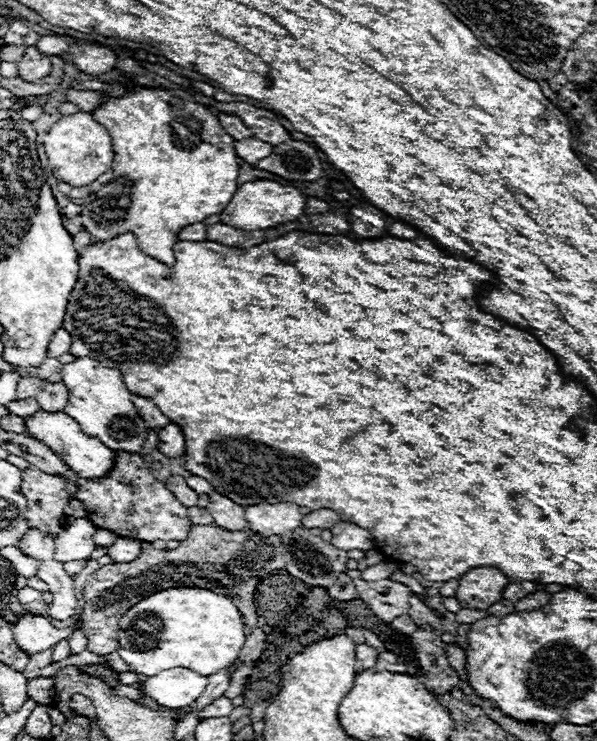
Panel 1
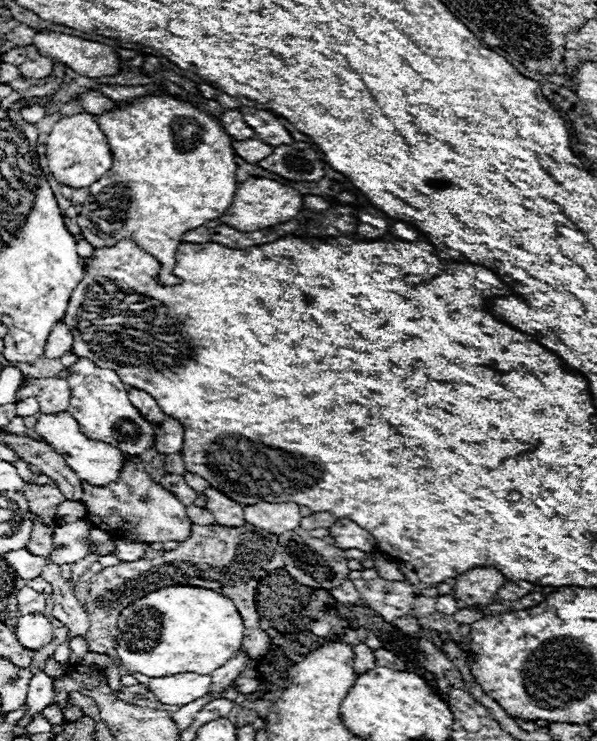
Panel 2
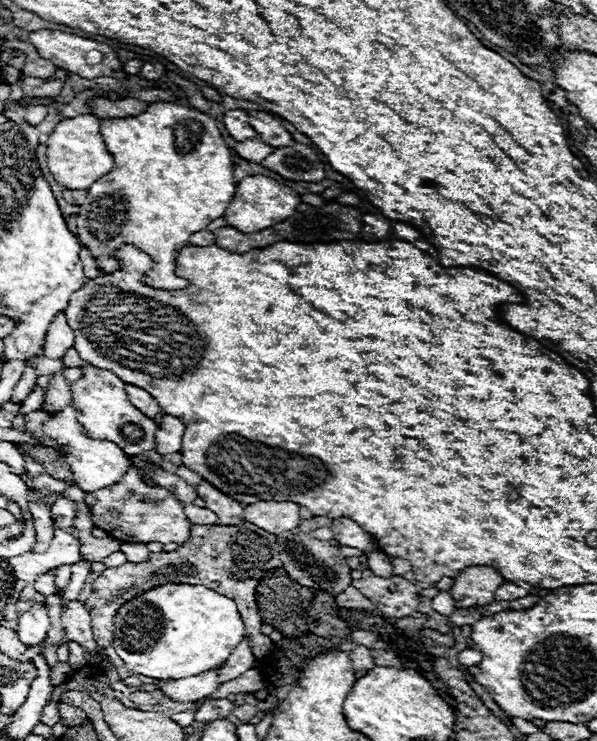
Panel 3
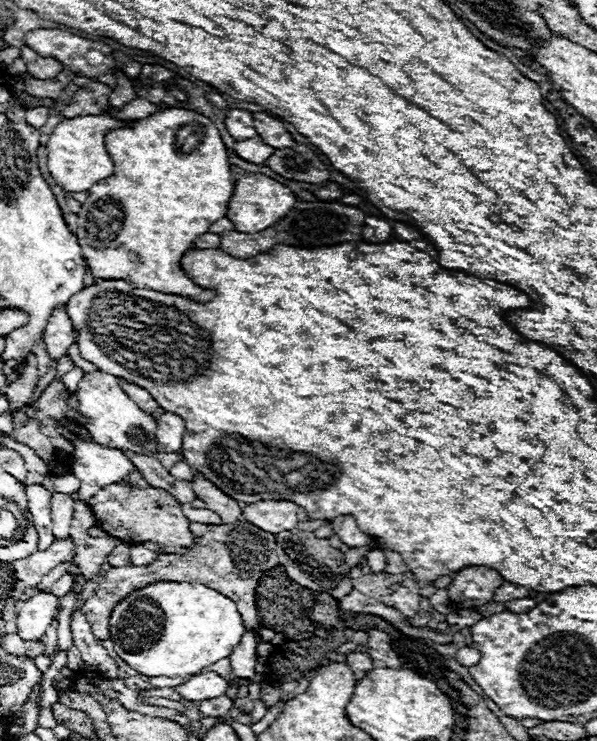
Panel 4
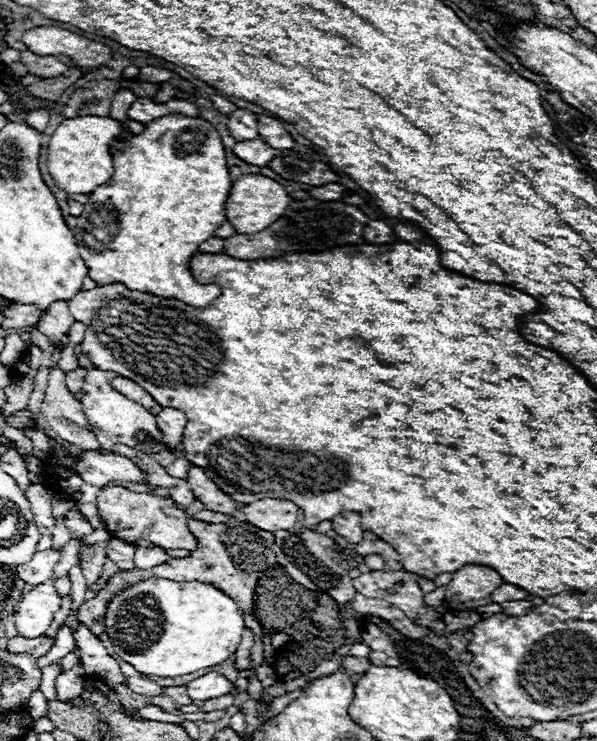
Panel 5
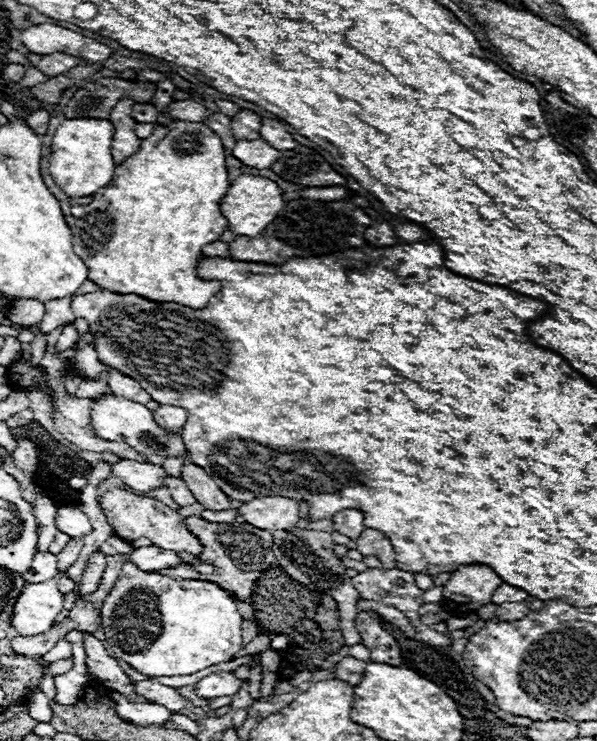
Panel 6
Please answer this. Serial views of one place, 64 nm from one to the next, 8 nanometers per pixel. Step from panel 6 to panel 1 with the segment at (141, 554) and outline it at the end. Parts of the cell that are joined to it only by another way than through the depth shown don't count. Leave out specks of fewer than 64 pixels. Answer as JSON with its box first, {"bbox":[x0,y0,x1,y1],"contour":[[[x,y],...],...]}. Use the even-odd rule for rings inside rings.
{"bbox":[108,538,142,562],"contour":[[[118,538],[108,548],[108,556],[114,562],[132,562],[140,556],[140,552],[142,552],[142,544],[138,540],[130,540],[130,538]]]}

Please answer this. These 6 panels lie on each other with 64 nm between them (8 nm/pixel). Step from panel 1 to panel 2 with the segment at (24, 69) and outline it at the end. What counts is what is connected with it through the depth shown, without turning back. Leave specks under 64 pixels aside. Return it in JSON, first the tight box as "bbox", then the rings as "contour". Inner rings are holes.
{"bbox":[18,44,54,78],"contour":[[[32,44],[24,46],[24,48],[26,48],[26,62],[22,66],[18,66],[20,74],[24,78],[46,78],[46,76],[50,76],[54,62],[50,58],[40,56]]]}

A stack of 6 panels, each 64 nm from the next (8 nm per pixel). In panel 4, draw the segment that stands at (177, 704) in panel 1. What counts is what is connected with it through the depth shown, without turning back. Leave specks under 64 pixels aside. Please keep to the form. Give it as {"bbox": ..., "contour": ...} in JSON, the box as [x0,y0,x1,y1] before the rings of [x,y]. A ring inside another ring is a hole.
{"bbox":[176,672,228,702],"contour":[[[206,672],[206,674],[192,676],[182,686],[176,686],[176,690],[180,692],[180,696],[184,700],[200,702],[200,700],[210,700],[214,696],[226,694],[228,682],[220,674],[216,674],[216,672]]]}

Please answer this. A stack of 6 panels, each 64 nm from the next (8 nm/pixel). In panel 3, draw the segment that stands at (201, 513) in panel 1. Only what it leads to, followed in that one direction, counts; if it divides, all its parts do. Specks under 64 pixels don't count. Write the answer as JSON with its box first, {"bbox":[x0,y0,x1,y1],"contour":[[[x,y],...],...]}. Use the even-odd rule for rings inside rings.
{"bbox":[184,504,218,524],"contour":[[[186,504],[184,512],[192,524],[218,524],[218,516],[208,508],[198,508],[194,504]]]}

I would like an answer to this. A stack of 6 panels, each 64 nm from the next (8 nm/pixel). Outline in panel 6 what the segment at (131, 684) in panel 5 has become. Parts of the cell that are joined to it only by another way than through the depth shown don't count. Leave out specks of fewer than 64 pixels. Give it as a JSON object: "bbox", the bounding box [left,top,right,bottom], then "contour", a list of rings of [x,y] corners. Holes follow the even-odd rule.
{"bbox":[134,680,188,712],"contour":[[[150,680],[134,682],[134,686],[140,696],[146,696],[150,702],[158,702],[158,704],[166,706],[170,712],[180,712],[180,710],[188,708],[186,698],[172,686],[164,686],[164,684],[150,682]]]}

